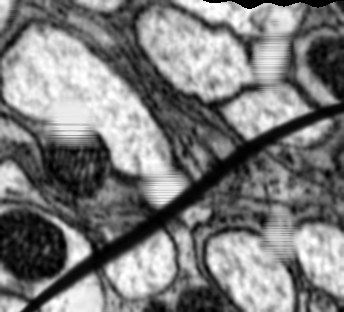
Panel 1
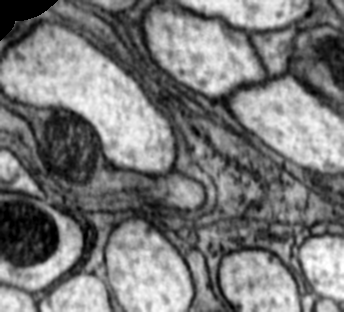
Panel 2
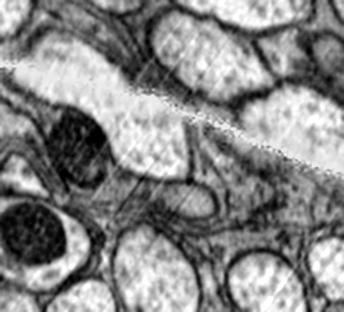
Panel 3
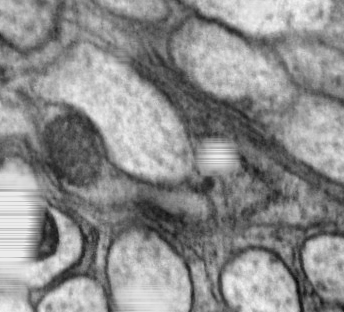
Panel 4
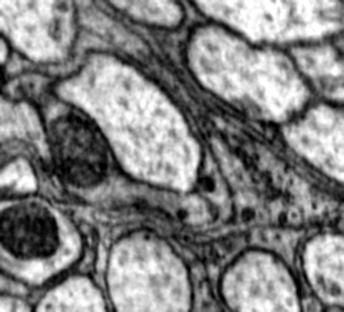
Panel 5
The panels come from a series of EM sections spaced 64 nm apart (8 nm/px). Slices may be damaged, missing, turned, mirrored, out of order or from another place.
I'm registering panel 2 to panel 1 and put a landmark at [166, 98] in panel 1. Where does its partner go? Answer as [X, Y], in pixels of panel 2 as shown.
[159, 87]

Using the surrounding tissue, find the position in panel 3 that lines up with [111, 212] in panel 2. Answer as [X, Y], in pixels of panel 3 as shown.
[118, 214]

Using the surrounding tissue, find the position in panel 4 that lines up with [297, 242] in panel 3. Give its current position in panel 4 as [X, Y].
[290, 240]

